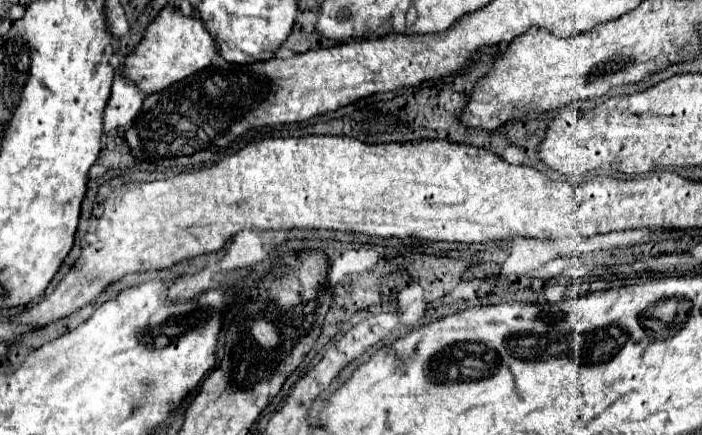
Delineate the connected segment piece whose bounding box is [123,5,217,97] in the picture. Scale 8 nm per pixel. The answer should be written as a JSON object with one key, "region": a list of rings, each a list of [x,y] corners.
{"region":[[[169,5],[147,27],[139,45],[127,55],[123,77],[133,81],[141,89],[141,93],[147,97],[209,67],[213,57],[217,57],[217,49],[215,49],[213,37],[205,31],[205,25],[201,23],[201,19],[191,15],[185,17],[175,7]]]}

